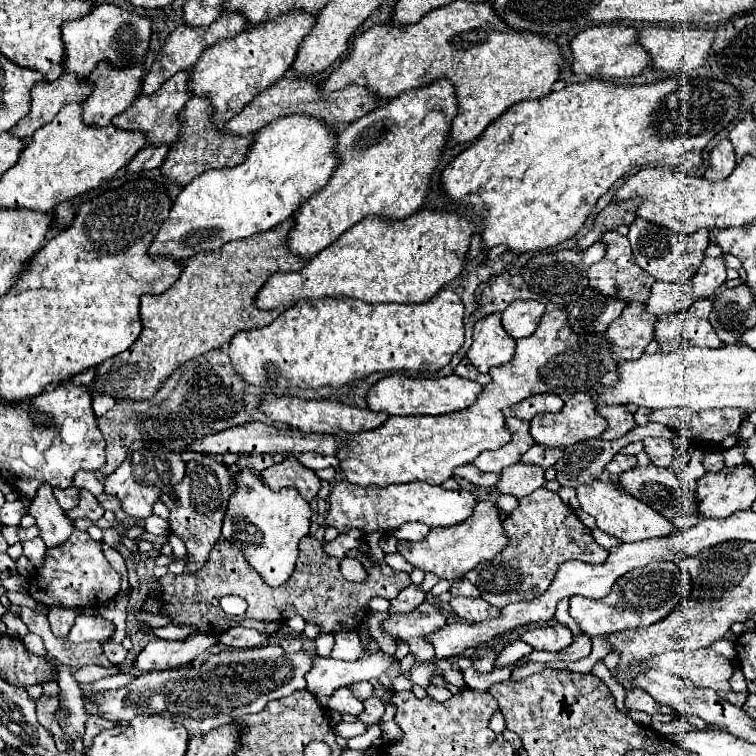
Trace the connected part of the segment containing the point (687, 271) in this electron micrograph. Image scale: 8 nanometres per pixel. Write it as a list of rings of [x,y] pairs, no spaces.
[[[637,219],[629,227],[629,241],[633,249],[633,257],[637,265],[647,271],[655,281],[667,281],[667,283],[689,283],[703,261],[703,251],[709,245],[709,231],[697,231],[693,235],[675,235],[675,231],[665,231],[663,227],[657,227],[653,223],[645,223],[643,219]]]

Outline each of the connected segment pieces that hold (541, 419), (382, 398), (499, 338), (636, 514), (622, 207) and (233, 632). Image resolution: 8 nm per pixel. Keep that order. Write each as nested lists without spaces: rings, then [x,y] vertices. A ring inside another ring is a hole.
[[[575,393],[561,411],[557,413],[541,413],[535,415],[531,421],[531,437],[537,445],[553,449],[553,447],[569,447],[575,445],[579,441],[591,439],[591,437],[599,437],[605,431],[605,419],[601,419],[597,415],[597,409],[593,407],[593,403],[589,403],[589,395],[585,393]]]
[[[391,375],[379,379],[367,393],[367,409],[371,411],[385,411],[389,415],[441,415],[461,411],[475,403],[477,395],[481,393],[481,385],[457,375],[437,377],[437,379],[411,379],[405,375]]]
[[[493,313],[477,321],[473,331],[473,345],[467,351],[467,359],[479,373],[487,373],[491,367],[505,365],[515,355],[515,339],[501,327],[501,315]]]
[[[597,481],[597,483],[591,483],[591,485],[581,485],[577,489],[577,497],[579,497],[581,509],[597,521],[597,529],[601,529],[603,533],[607,533],[611,537],[617,537],[621,543],[669,537],[675,531],[675,527],[669,519],[665,519],[663,515],[653,511],[649,505],[645,505],[637,499],[629,499],[629,495],[625,495],[617,487],[617,483]]]
[[[637,199],[631,201],[621,201],[621,203],[609,203],[603,211],[599,211],[599,215],[595,217],[593,227],[589,229],[587,235],[583,235],[575,249],[589,249],[593,243],[597,243],[601,239],[603,233],[617,229],[619,225],[631,225],[635,221],[635,209],[637,209]]]
[[[243,627],[227,629],[217,639],[219,639],[219,643],[223,643],[229,649],[251,649],[251,647],[259,647],[259,645],[263,645],[267,641],[267,637],[259,635],[257,631],[243,629]]]

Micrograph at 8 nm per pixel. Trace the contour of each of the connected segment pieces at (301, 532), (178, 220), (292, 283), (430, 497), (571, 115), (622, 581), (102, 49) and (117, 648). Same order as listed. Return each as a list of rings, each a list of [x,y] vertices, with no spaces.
[[[241,469],[237,475],[239,491],[229,499],[223,519],[223,537],[245,555],[247,563],[263,577],[269,587],[283,585],[295,571],[299,541],[309,535],[311,509],[305,499],[293,489],[269,491],[257,473]]]
[[[287,115],[281,119],[271,121],[267,127],[259,129],[255,133],[255,143],[251,151],[247,153],[245,163],[233,167],[233,169],[213,169],[205,171],[205,175],[199,175],[193,179],[175,199],[169,219],[163,223],[161,233],[151,243],[151,257],[171,257],[177,261],[185,261],[199,251],[207,249],[219,249],[229,241],[245,239],[263,231],[269,231],[271,227],[283,223],[289,219],[311,195],[321,191],[325,183],[329,183],[333,171],[337,169],[339,159],[333,155],[337,145],[337,131],[329,127],[325,121],[313,115]]]
[[[421,209],[407,219],[369,215],[345,231],[333,245],[315,255],[301,271],[275,273],[259,291],[257,305],[261,309],[273,309],[285,303],[295,305],[297,301],[313,297],[355,297],[367,303],[423,303],[463,271],[465,257],[475,233],[477,227],[469,217],[449,209]]]
[[[339,481],[335,483],[329,495],[329,513],[325,517],[327,527],[335,527],[339,533],[349,529],[361,529],[363,533],[375,531],[393,531],[403,523],[419,521],[427,527],[453,527],[463,523],[473,515],[477,501],[469,491],[447,491],[443,487],[433,487],[425,481],[413,481],[397,487],[353,487],[353,483]]]
[[[669,77],[669,79],[659,79],[655,83],[647,83],[647,85],[615,85],[611,81],[601,81],[601,79],[587,79],[583,83],[569,83],[559,91],[549,93],[547,97],[541,99],[533,99],[533,101],[519,101],[515,105],[511,105],[503,115],[499,115],[483,133],[481,137],[477,137],[471,147],[467,147],[463,153],[459,153],[455,157],[453,163],[447,165],[447,169],[441,173],[441,181],[443,181],[443,189],[445,195],[455,201],[457,205],[469,205],[475,209],[477,217],[481,217],[481,229],[483,233],[483,247],[491,249],[497,245],[507,245],[509,251],[539,251],[545,247],[553,247],[563,243],[565,239],[571,239],[585,223],[585,219],[589,217],[589,213],[593,211],[597,199],[607,193],[607,189],[621,179],[625,173],[629,173],[635,165],[639,167],[647,167],[647,165],[659,165],[659,167],[675,167],[681,169],[685,173],[695,171],[697,167],[701,167],[703,163],[703,149],[705,145],[723,129],[727,129],[727,125],[737,119],[739,115],[739,107],[741,107],[741,91],[737,91],[733,85],[725,83],[725,81],[717,81],[717,79],[689,79],[689,77]]]
[[[657,561],[619,577],[613,583],[613,589],[607,597],[589,599],[573,595],[569,599],[569,615],[575,619],[575,623],[585,635],[597,637],[635,627],[649,627],[661,621],[665,615],[669,615],[669,611],[673,611],[673,607],[677,607],[677,603],[681,603],[681,599],[687,593],[689,593],[689,575],[685,575],[673,561]]]
[[[113,3],[97,5],[89,15],[67,21],[61,25],[65,41],[65,71],[77,73],[79,79],[87,77],[101,61],[109,61],[115,67],[129,63],[139,63],[149,49],[151,39],[151,19],[135,11],[117,7]]]
[[[103,641],[103,651],[105,651],[105,655],[111,659],[111,663],[115,663],[115,665],[119,665],[119,663],[125,661],[125,649],[123,649],[123,645],[119,645],[119,643]]]

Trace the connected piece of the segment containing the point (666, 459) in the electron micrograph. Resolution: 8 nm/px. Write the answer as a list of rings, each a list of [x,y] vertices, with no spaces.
[[[649,437],[649,439],[643,439],[643,443],[645,443],[645,451],[647,451],[651,463],[655,463],[659,467],[667,467],[667,469],[673,469],[675,467],[677,459],[673,455],[671,441]]]

